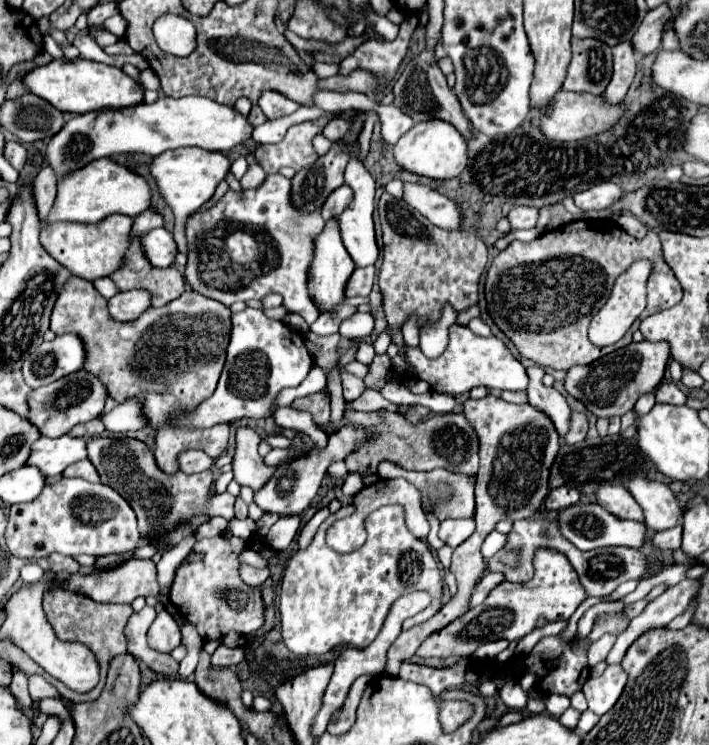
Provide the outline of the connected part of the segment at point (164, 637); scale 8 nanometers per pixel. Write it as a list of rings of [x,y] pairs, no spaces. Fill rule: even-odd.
[[[160,611],[148,629],[148,645],[156,651],[170,653],[180,645],[180,627],[168,611]]]

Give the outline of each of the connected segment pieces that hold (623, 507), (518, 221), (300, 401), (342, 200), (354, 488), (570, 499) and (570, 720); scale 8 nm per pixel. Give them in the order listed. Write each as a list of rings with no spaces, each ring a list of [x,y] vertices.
[[[602,485],[596,491],[596,503],[602,505],[606,511],[610,511],[612,515],[620,517],[620,519],[634,519],[634,521],[644,521],[642,509],[638,507],[638,503],[634,499],[630,499],[632,495],[626,491],[626,487],[622,485]]]
[[[514,207],[508,213],[510,229],[532,229],[538,219],[538,209],[534,207]]]
[[[318,391],[318,393],[306,395],[306,397],[298,397],[292,403],[292,407],[300,409],[300,411],[310,411],[314,421],[318,423],[318,427],[326,429],[326,425],[330,421],[330,395],[326,391]]]
[[[348,185],[338,187],[338,189],[334,189],[334,193],[326,199],[326,203],[322,205],[320,213],[322,213],[324,219],[338,217],[338,215],[350,205],[350,201],[352,201],[352,191],[350,191],[350,187],[348,187]]]
[[[350,473],[350,475],[346,477],[344,485],[342,485],[342,493],[344,493],[346,497],[354,497],[362,487],[364,487],[364,483],[360,481],[360,477],[358,477],[356,473]]]
[[[558,487],[546,495],[544,505],[548,511],[560,511],[560,509],[566,509],[570,505],[576,505],[578,499],[580,499],[580,495],[574,487]]]
[[[568,707],[562,715],[560,715],[560,723],[566,727],[566,729],[576,729],[576,723],[578,723],[578,719],[580,719],[580,713],[576,711],[576,709],[572,709],[572,707]]]

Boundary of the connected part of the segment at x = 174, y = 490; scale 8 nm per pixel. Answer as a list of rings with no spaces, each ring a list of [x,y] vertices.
[[[92,437],[88,439],[88,459],[96,467],[104,485],[114,487],[134,509],[138,519],[138,529],[144,541],[160,539],[180,521],[186,521],[194,515],[224,515],[226,519],[234,517],[234,497],[228,493],[214,495],[212,471],[202,471],[196,475],[166,475],[158,469],[152,451],[138,439],[104,439]]]

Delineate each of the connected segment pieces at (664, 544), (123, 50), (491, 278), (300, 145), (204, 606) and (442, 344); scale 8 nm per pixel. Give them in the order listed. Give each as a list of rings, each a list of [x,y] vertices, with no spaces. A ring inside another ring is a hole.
[[[682,525],[678,527],[672,527],[670,531],[660,531],[654,535],[654,545],[660,547],[660,549],[668,549],[668,551],[674,551],[680,547],[682,543]]]
[[[118,39],[114,45],[104,47],[104,51],[110,53],[110,55],[132,55],[134,53],[134,49],[124,39]]]
[[[604,219],[570,221],[530,243],[512,241],[492,261],[486,273],[486,303],[492,321],[516,345],[524,359],[542,367],[568,371],[574,365],[592,361],[626,347],[642,320],[682,301],[682,287],[672,269],[662,261],[658,233],[648,231],[644,239],[634,239],[616,223]],[[638,259],[650,259],[654,271],[647,282],[646,309],[624,339],[610,347],[596,347],[588,341],[588,325],[594,313],[606,303],[614,279]]]
[[[332,113],[326,117],[314,119],[314,121],[304,121],[298,125],[292,125],[284,139],[274,145],[258,145],[256,147],[256,159],[260,161],[262,169],[272,175],[278,173],[282,167],[294,167],[296,171],[310,167],[316,163],[318,155],[312,147],[312,139],[322,133],[324,125],[332,119]]]
[[[224,533],[216,537],[208,537],[196,541],[192,553],[204,555],[202,559],[188,561],[180,565],[176,573],[170,603],[196,625],[200,637],[204,641],[222,639],[228,631],[240,631],[242,635],[250,635],[264,623],[264,603],[260,597],[260,589],[246,585],[240,579],[240,553],[246,549],[254,549],[256,539],[238,539],[224,537]]]
[[[444,305],[442,307],[442,313],[440,313],[440,319],[434,323],[434,321],[426,321],[426,325],[422,327],[422,333],[420,333],[420,349],[424,351],[426,357],[440,357],[448,345],[448,327],[452,323],[456,323],[456,317],[458,313],[454,311],[454,307],[450,305]]]

